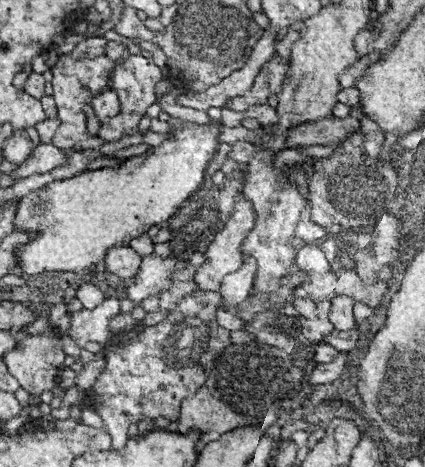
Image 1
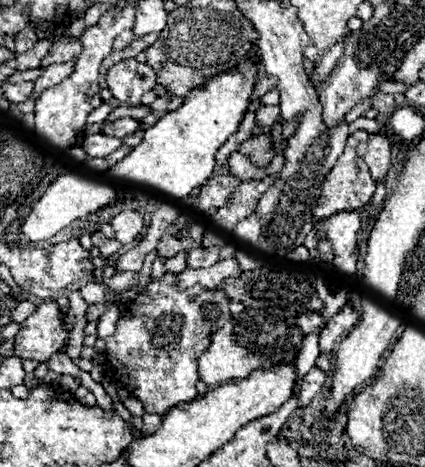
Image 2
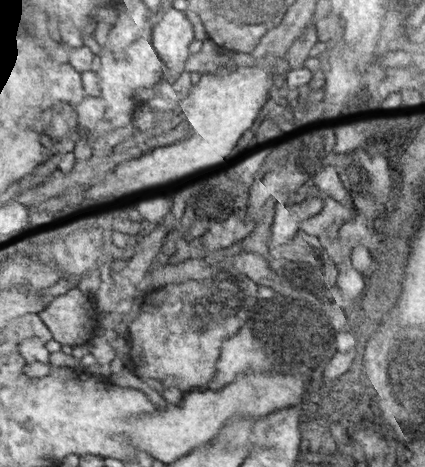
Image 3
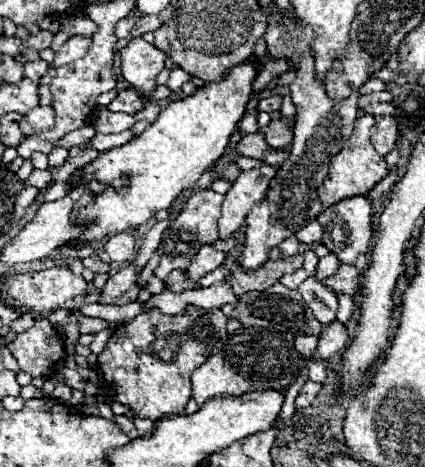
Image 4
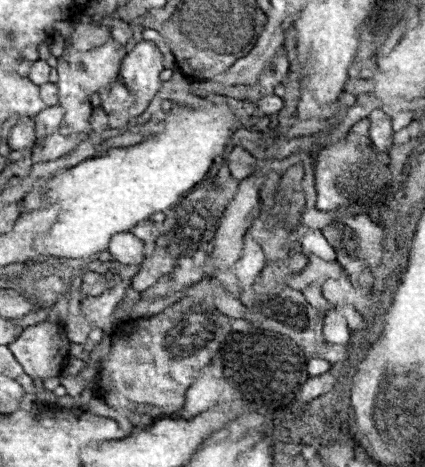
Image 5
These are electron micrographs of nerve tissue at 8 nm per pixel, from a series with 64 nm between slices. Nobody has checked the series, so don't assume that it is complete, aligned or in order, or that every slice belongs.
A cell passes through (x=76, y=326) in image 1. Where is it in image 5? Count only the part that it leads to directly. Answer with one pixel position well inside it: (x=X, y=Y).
(x=99, y=310)

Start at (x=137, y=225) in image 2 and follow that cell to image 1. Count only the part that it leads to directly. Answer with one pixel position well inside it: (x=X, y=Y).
(x=122, y=262)

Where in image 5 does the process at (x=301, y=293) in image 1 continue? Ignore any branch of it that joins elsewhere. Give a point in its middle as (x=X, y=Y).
(x=319, y=270)

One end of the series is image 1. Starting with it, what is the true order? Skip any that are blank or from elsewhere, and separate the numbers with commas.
1, 5, 3, 4, 2

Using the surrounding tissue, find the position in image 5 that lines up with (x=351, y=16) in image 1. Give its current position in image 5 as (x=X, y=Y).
(x=357, y=4)

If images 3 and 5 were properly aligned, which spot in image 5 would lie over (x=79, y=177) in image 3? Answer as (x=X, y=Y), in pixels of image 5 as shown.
(x=36, y=182)

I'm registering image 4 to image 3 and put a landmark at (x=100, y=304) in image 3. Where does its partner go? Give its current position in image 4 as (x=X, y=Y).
(x=69, y=335)

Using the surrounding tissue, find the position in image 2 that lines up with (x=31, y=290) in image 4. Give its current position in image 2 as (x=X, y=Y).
(x=40, y=272)

